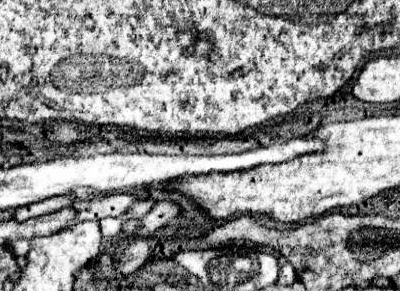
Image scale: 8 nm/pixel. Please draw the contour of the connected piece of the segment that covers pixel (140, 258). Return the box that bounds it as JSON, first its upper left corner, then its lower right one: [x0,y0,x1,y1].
[118,239,150,275]

